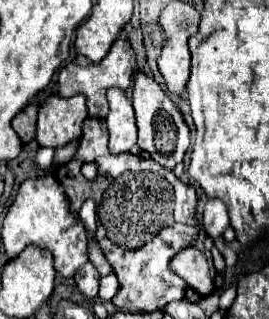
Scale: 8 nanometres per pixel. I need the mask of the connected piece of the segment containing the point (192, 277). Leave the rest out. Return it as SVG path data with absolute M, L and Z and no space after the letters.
M185 248L183 252L179 252L171 260L171 268L201 296L209 296L215 292L215 282L209 274L205 254L199 252L197 248Z

